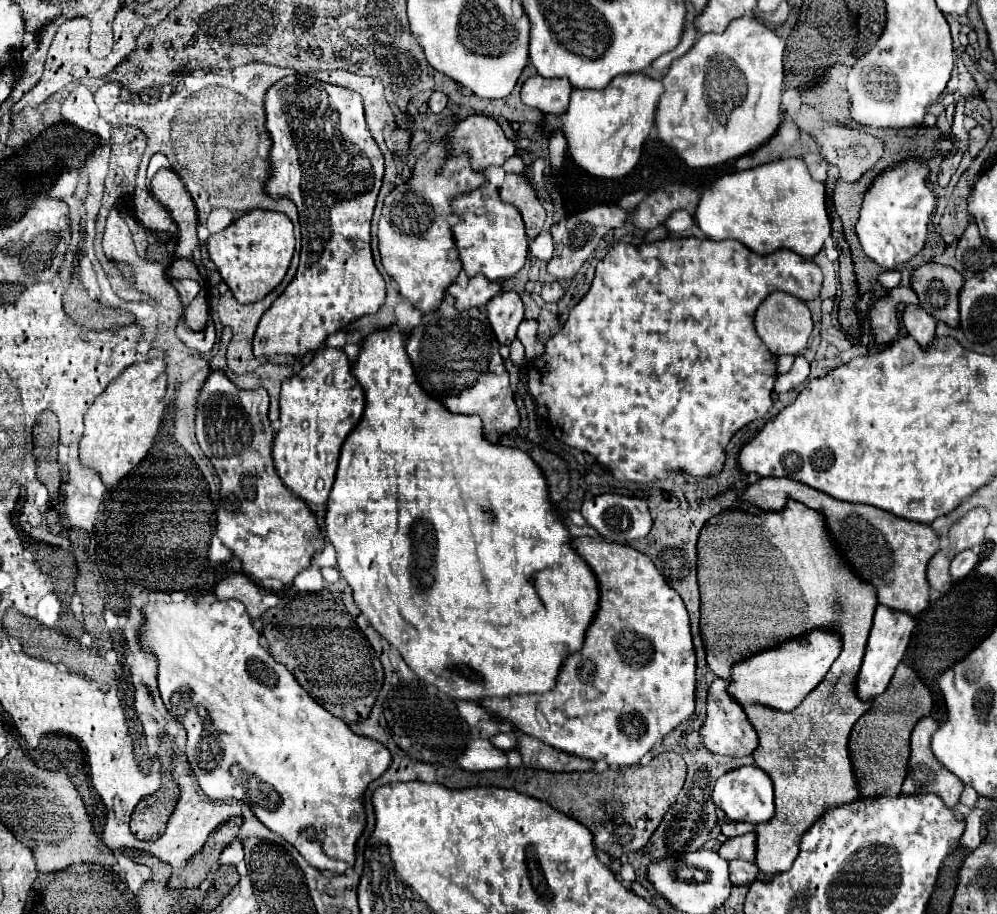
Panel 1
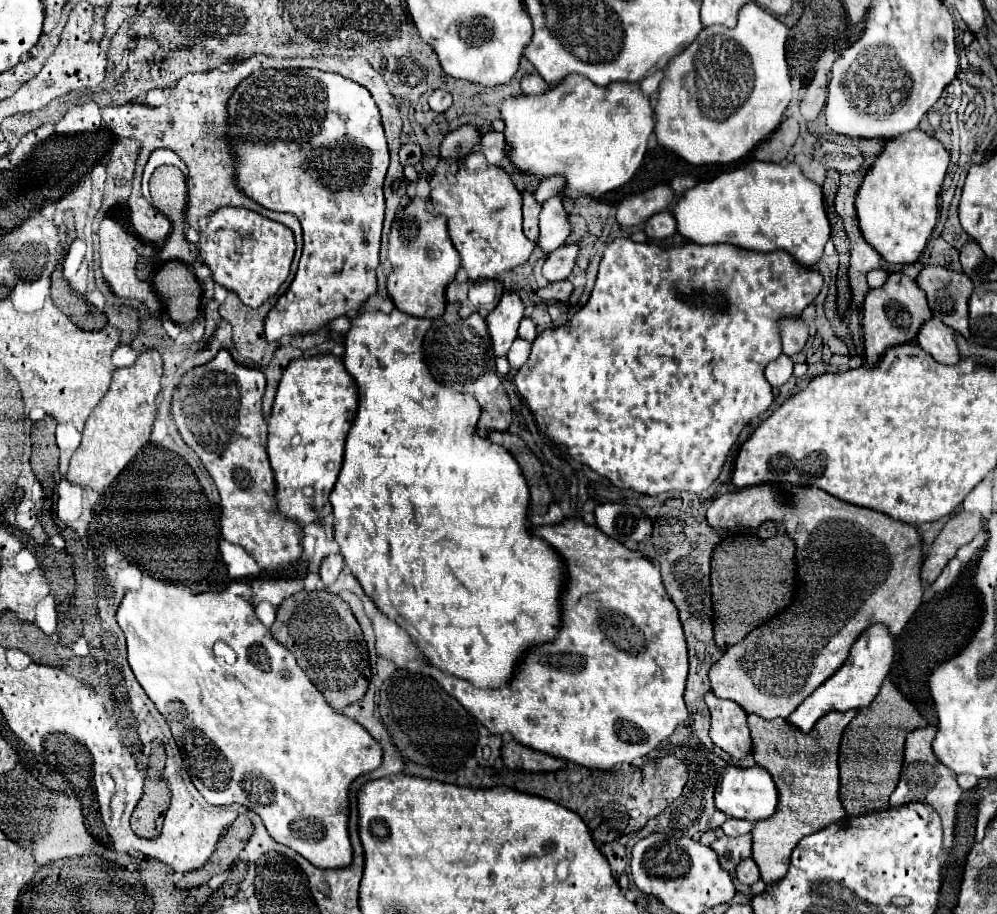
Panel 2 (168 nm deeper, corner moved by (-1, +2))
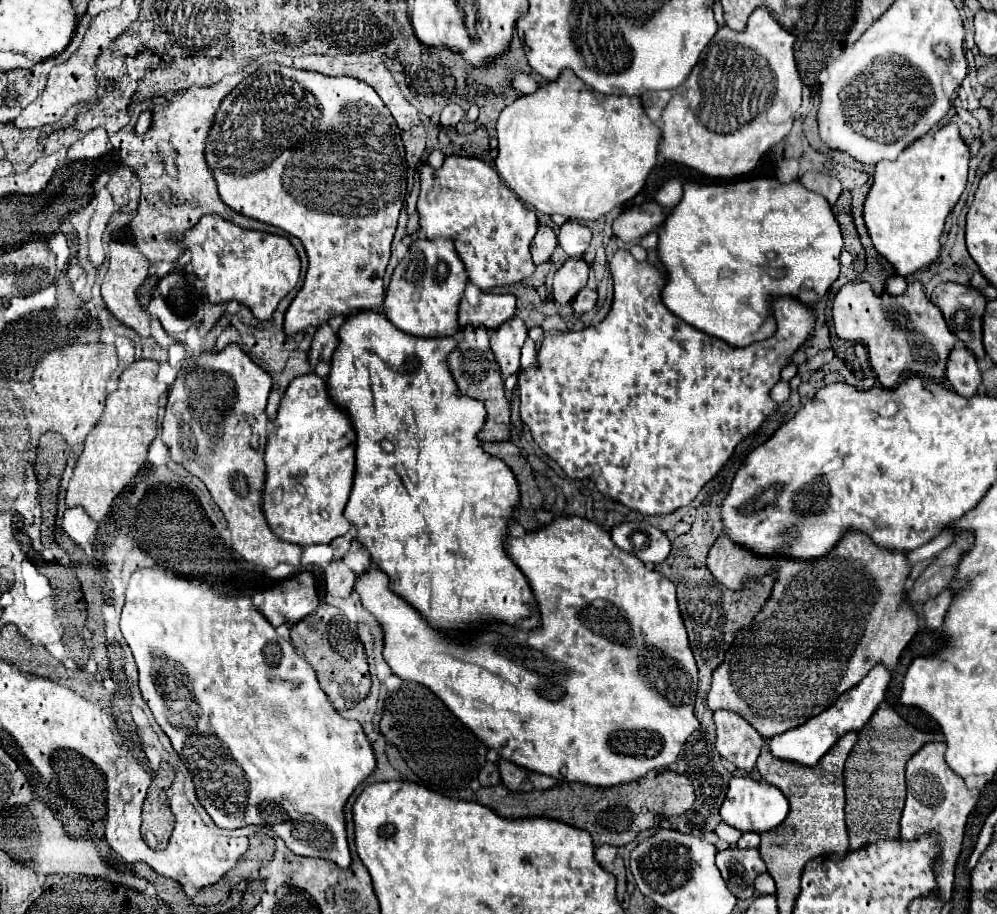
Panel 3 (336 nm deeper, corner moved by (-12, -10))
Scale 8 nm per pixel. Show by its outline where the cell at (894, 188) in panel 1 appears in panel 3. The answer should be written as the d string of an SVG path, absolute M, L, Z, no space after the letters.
M951 122L915 140L897 160L883 160L875 166L873 186L865 200L865 226L875 250L893 264L897 274L913 276L939 256L939 238L947 214L965 190L969 160L969 146Z

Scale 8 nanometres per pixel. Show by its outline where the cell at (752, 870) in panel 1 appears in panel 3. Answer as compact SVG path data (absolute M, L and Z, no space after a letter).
M765 872L765 874L759 874L757 878L755 878L755 890L759 892L759 894L773 894L775 892L775 882L773 882L773 878Z

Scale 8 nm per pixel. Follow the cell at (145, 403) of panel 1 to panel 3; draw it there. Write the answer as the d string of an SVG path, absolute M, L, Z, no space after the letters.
M135 360L123 370L117 390L107 394L105 410L83 442L83 452L73 466L73 476L67 488L67 508L81 506L95 522L101 522L111 508L111 502L121 494L129 480L147 460L147 448L157 436L159 398L167 386L155 380L159 364L153 360Z

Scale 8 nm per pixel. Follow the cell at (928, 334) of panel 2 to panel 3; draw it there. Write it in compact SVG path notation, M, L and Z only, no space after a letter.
M963 346L953 348L953 352L949 356L949 364L947 364L947 380L949 380L951 388L965 398L975 396L979 392L981 372L977 368L975 356L971 356L971 352L967 352L967 348L963 348Z

